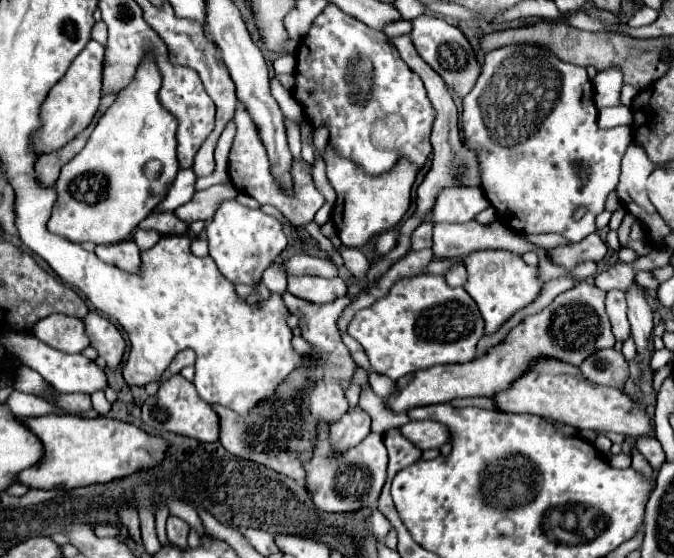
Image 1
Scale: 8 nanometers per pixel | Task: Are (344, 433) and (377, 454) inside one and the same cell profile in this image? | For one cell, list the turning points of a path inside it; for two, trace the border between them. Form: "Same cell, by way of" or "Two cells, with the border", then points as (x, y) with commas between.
Two cells, with the border (335, 454), (340, 455), (346, 453), (346, 450), (352, 449), (354, 446), (357, 446), (360, 442), (363, 442), (363, 439), (368, 438), (371, 432)

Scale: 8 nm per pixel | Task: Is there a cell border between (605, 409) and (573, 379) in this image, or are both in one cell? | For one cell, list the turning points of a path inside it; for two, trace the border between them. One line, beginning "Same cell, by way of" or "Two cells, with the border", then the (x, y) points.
Same cell, by way of (585, 394)

